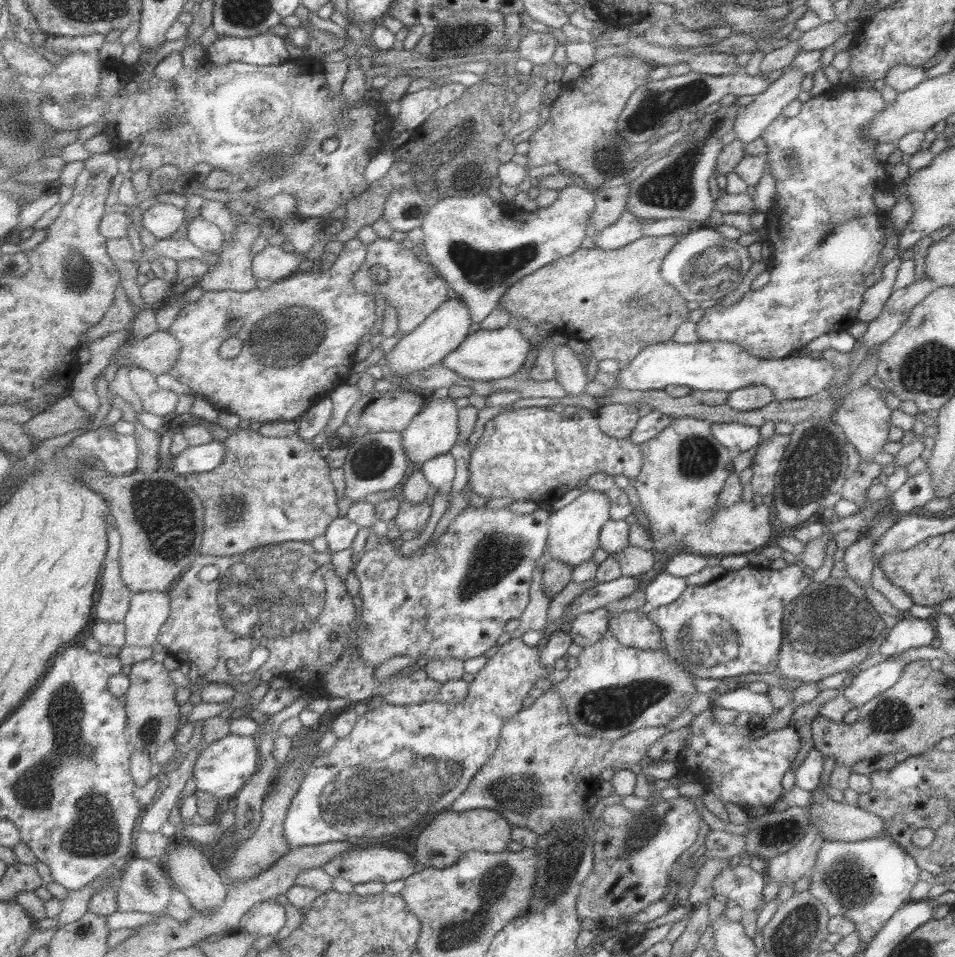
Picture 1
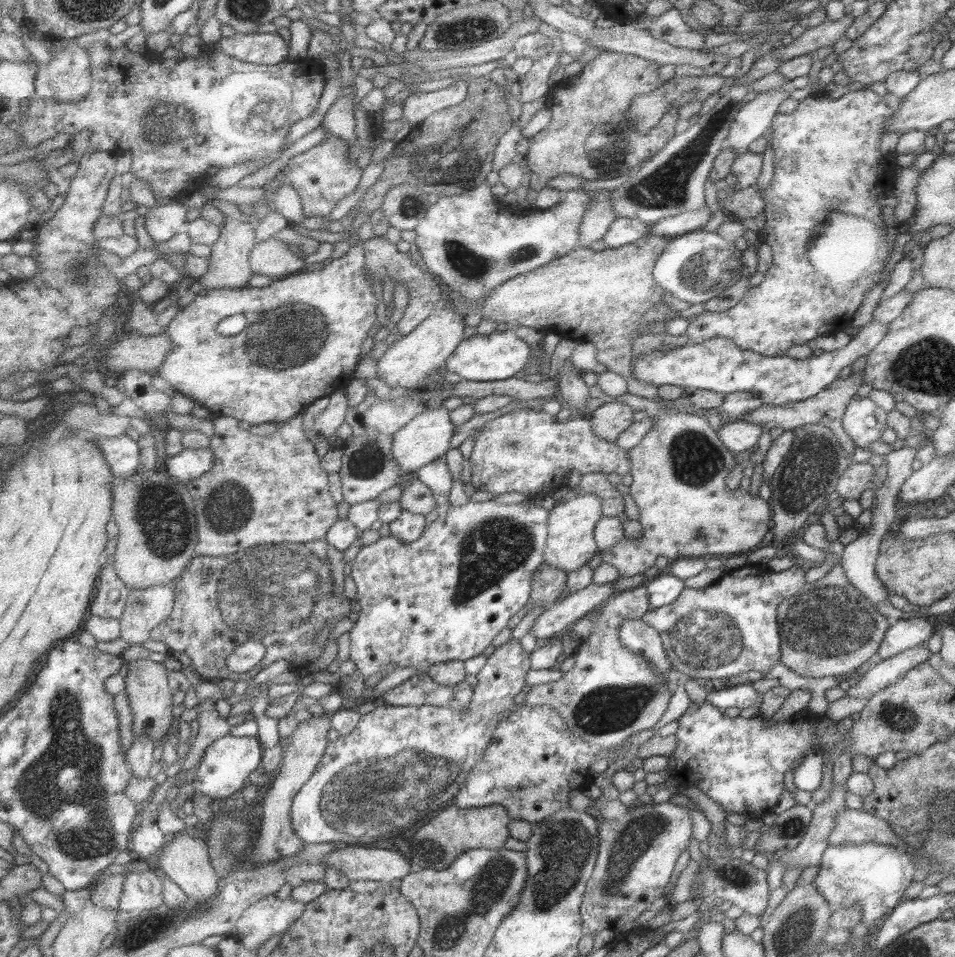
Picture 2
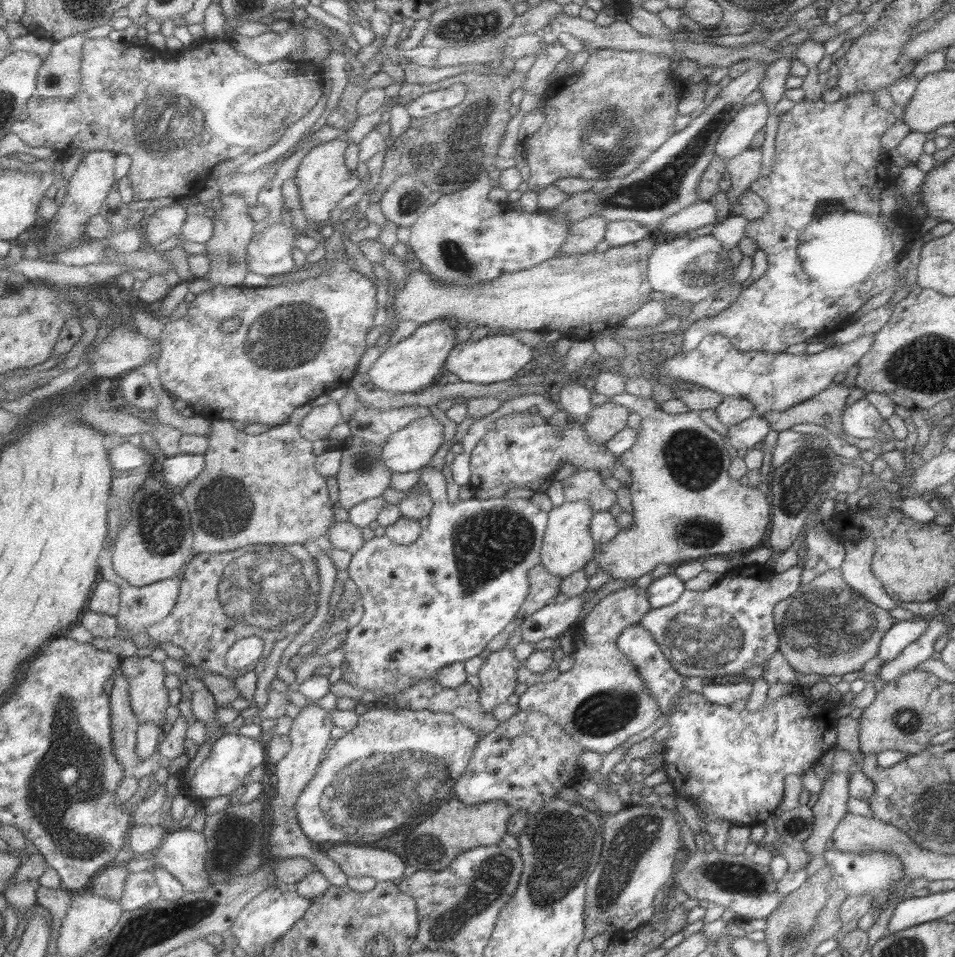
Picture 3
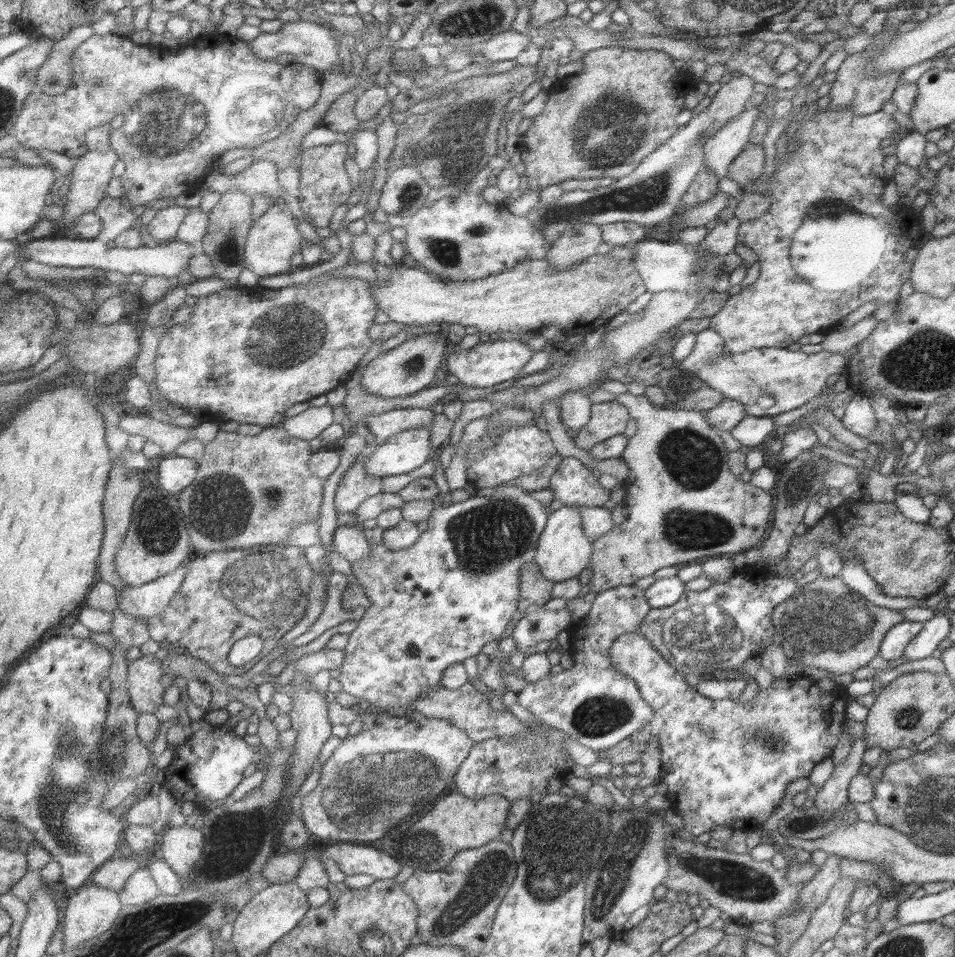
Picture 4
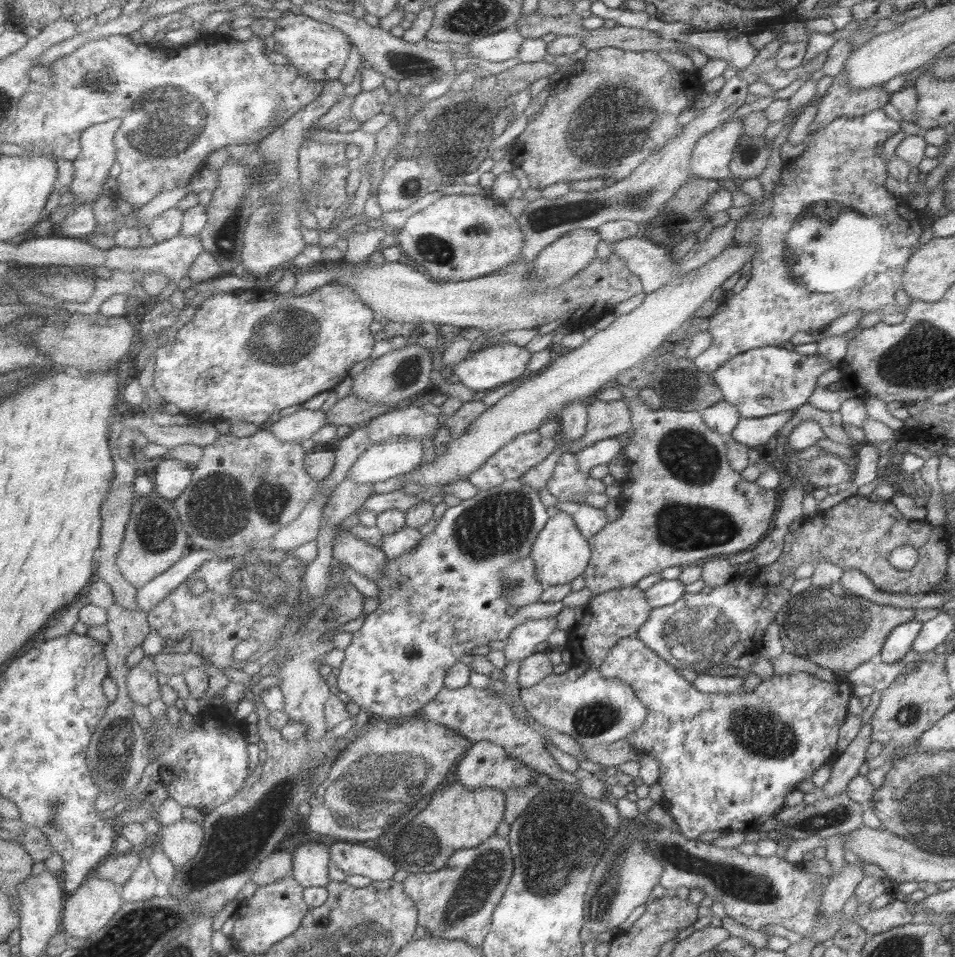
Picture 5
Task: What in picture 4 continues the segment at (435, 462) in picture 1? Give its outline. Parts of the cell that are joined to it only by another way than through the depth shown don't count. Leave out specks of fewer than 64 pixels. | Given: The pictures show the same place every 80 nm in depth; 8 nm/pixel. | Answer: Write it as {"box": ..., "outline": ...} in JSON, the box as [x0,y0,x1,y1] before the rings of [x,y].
{"box":[337,487,550,714],"outline":[[[503,487],[499,488],[492,495],[476,497],[471,496],[469,500],[460,501],[457,504],[445,506],[443,494],[439,491],[433,498],[435,510],[428,518],[428,529],[422,532],[422,537],[408,549],[393,550],[382,540],[374,542],[371,545],[370,555],[364,559],[352,563],[353,576],[360,584],[364,593],[372,602],[370,607],[360,618],[357,628],[349,635],[349,641],[345,646],[346,659],[344,665],[339,669],[341,674],[337,680],[341,684],[344,692],[352,694],[360,700],[366,708],[381,710],[391,714],[402,714],[407,712],[410,704],[419,698],[420,694],[428,688],[441,683],[443,673],[450,666],[458,665],[463,660],[477,656],[487,644],[492,640],[499,638],[511,622],[515,622],[515,614],[519,614],[519,605],[522,600],[521,586],[521,568],[526,564],[536,562],[538,556],[538,546],[545,532],[550,514],[547,507],[543,506],[537,498],[533,498],[529,492],[520,487]]]}

